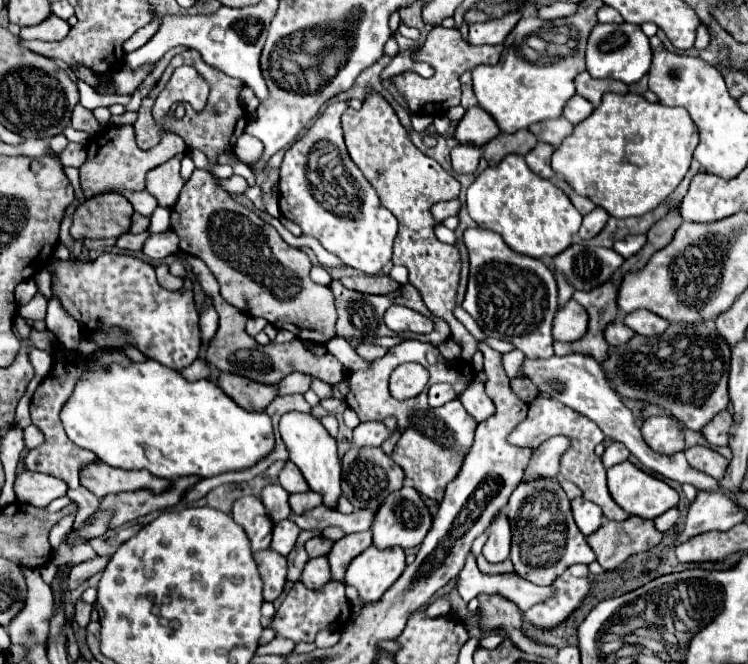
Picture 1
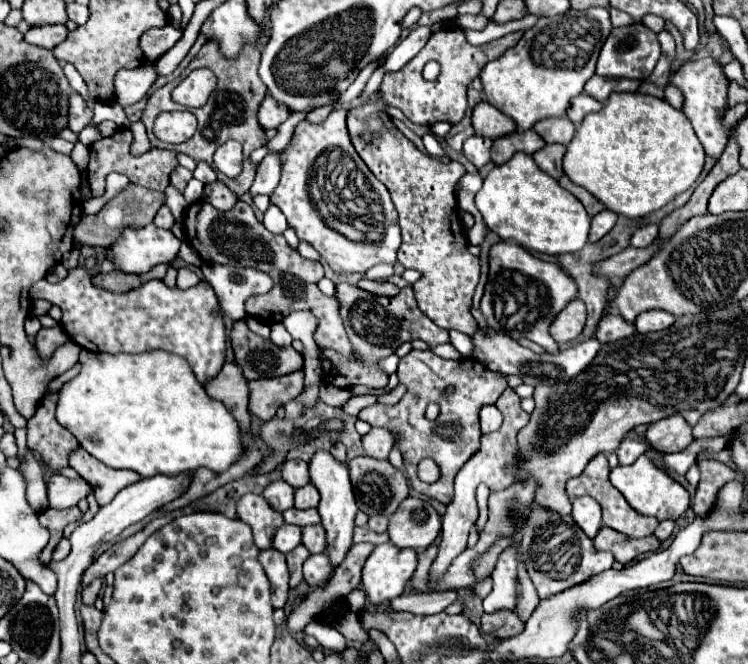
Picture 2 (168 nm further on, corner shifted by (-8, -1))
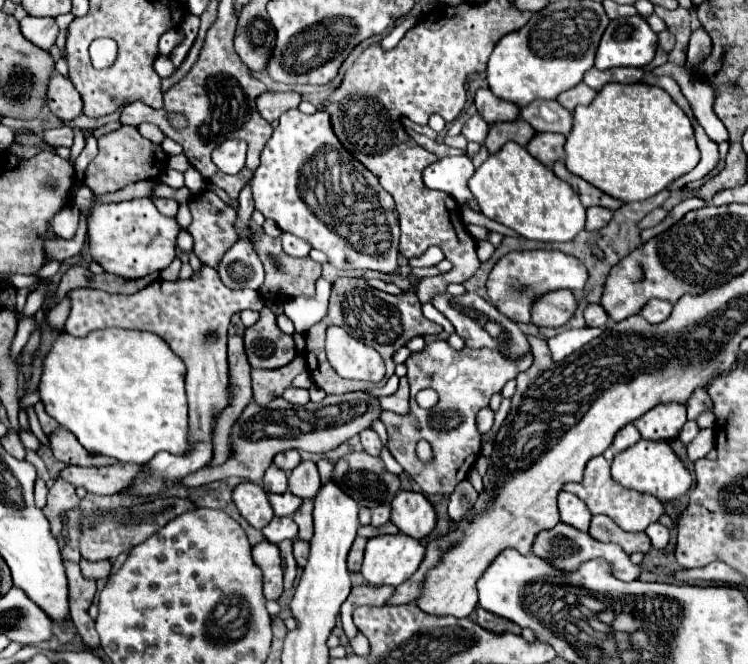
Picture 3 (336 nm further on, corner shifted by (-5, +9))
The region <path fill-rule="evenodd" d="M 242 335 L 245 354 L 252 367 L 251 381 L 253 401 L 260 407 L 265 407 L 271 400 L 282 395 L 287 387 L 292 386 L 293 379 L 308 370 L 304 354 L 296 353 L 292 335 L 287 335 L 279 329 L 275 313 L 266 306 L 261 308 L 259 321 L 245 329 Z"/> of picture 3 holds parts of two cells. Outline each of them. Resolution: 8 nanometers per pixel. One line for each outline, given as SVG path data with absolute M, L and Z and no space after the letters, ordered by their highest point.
M269 307L261 308L259 321L247 327L244 333L245 354L252 369L278 369L296 357L292 335L279 329L276 315Z
M296 354L293 361L278 369L252 369L253 401L265 407L271 400L282 395L287 387L292 386L293 379L308 370L304 354Z

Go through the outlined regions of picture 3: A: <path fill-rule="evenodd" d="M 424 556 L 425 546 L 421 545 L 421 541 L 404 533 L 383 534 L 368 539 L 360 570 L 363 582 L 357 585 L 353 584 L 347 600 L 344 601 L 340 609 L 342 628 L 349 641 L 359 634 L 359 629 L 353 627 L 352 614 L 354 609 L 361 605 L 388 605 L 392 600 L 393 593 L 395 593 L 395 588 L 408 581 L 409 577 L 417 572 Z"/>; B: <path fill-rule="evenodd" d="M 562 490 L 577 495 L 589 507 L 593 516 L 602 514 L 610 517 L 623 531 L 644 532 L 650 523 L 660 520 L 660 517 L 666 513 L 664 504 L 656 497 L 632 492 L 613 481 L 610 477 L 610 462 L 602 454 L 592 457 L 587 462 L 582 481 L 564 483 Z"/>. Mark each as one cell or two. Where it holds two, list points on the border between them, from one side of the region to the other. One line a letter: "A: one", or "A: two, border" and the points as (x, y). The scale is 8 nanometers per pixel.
A: two, border (362, 582), (374, 585), (386, 584), (394, 588)
B: one

